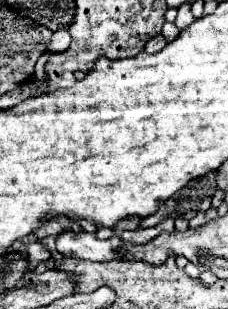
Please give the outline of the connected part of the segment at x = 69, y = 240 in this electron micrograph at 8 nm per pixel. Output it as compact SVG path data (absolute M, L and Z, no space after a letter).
M64 232L56 238L56 250L62 252L66 258L78 258L78 260L116 260L116 258L124 258L118 250L120 246L122 246L120 238L100 240L90 232L82 234L82 236L74 236L72 232Z

